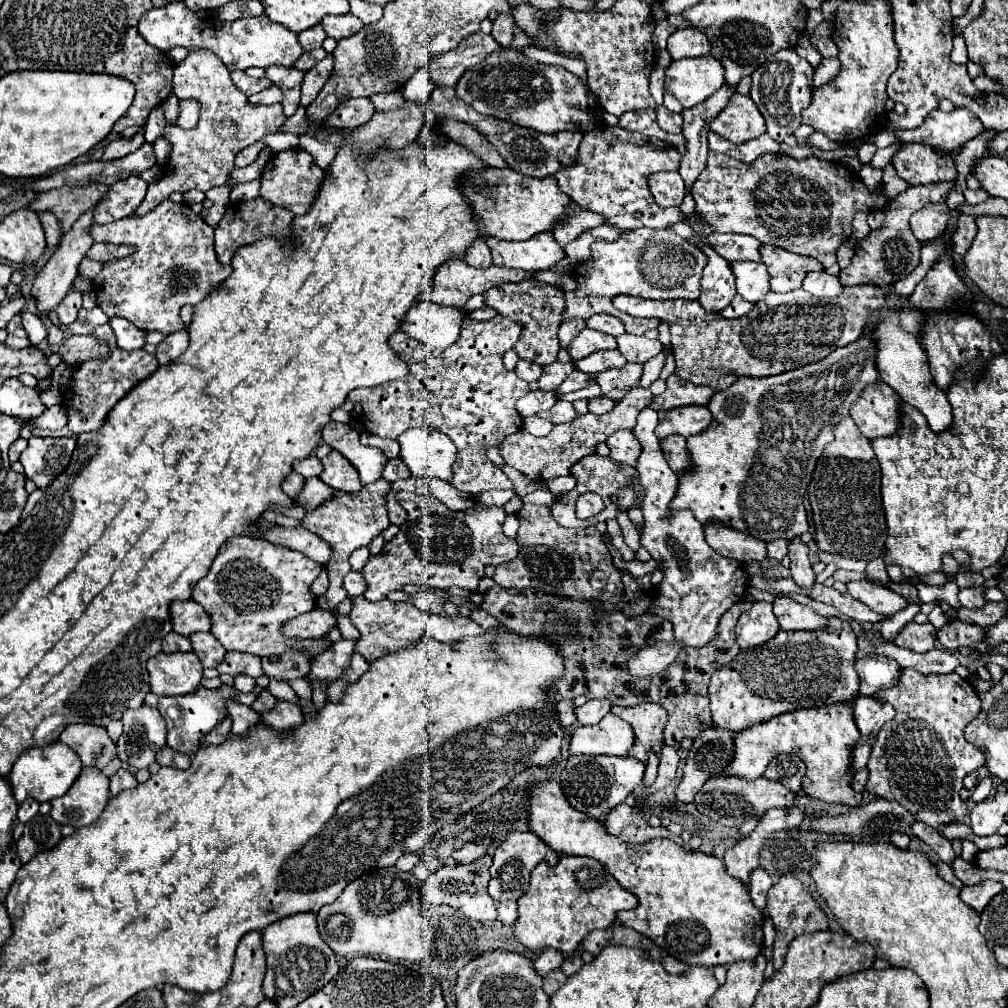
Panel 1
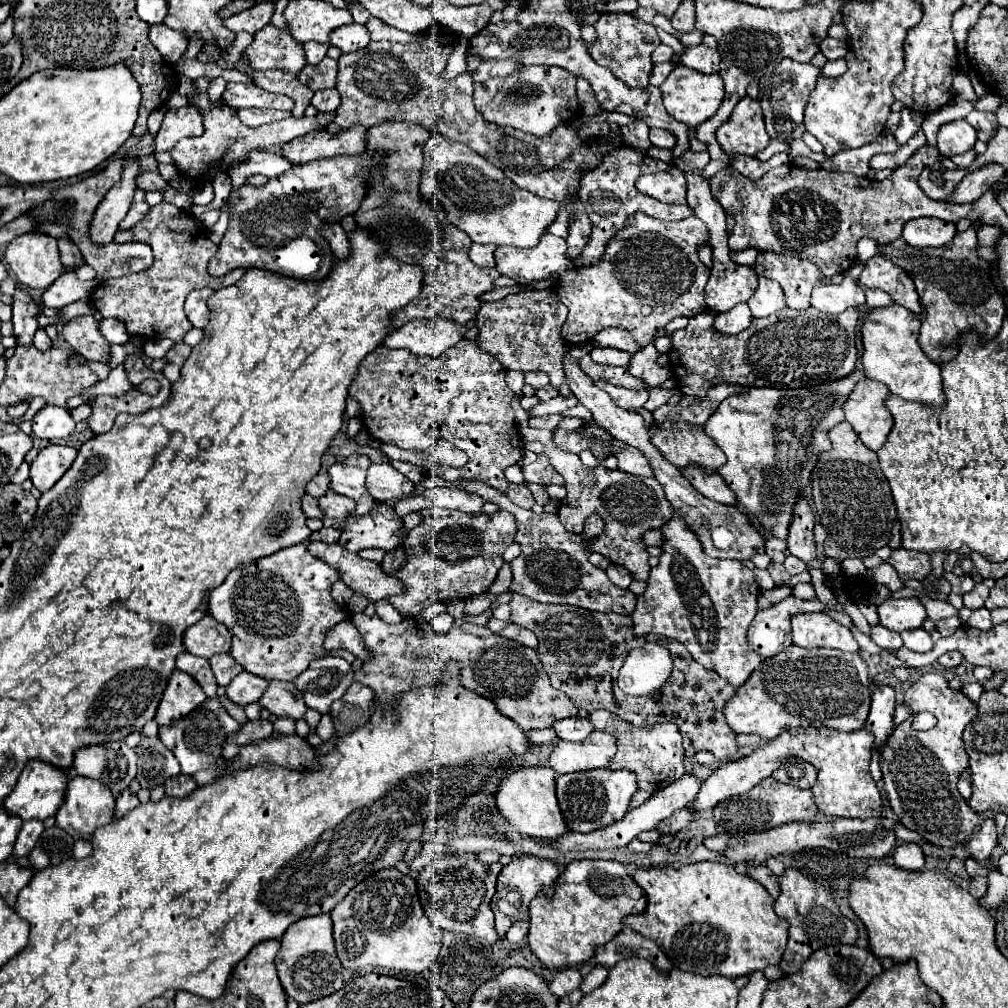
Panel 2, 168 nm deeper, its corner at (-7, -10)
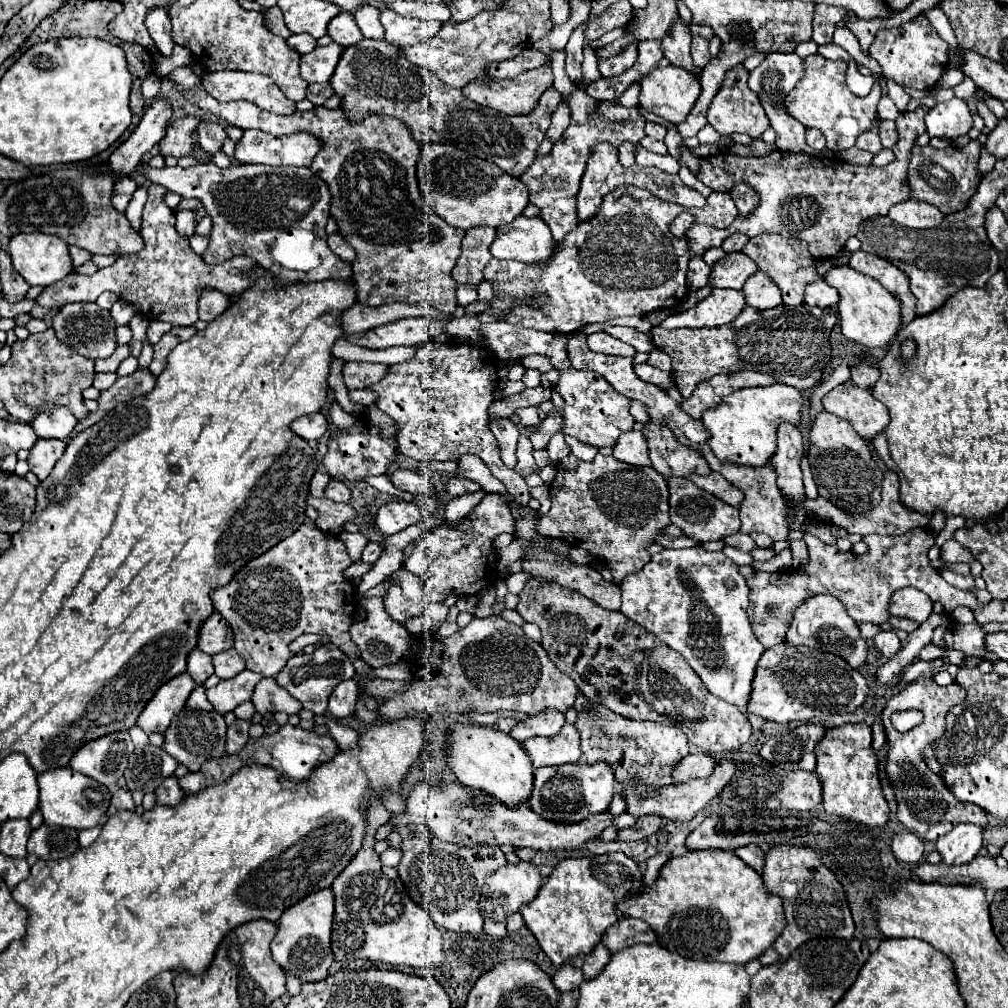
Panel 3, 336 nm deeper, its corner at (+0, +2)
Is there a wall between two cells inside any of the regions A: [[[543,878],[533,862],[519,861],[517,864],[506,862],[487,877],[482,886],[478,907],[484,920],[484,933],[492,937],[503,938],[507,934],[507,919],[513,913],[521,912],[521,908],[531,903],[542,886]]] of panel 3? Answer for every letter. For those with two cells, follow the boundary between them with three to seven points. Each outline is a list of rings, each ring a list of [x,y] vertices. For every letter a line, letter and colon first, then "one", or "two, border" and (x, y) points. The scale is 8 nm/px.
A: one

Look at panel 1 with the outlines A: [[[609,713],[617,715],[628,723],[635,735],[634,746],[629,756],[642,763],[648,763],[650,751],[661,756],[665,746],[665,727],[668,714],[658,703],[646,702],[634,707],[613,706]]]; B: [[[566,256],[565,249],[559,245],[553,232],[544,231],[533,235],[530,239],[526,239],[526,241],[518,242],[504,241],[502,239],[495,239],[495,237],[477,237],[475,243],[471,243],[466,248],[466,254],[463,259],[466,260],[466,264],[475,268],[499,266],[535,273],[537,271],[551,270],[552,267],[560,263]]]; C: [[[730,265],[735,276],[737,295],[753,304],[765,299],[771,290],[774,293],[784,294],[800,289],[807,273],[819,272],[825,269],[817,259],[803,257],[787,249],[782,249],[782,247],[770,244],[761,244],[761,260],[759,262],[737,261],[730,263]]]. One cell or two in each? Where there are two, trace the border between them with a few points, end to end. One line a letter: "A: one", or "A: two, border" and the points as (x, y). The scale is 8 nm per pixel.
A: one
B: two, border (485, 238), (484, 240), (489, 249), (493, 265)
C: two, border (760, 262), (765, 265), (770, 278), (771, 289)

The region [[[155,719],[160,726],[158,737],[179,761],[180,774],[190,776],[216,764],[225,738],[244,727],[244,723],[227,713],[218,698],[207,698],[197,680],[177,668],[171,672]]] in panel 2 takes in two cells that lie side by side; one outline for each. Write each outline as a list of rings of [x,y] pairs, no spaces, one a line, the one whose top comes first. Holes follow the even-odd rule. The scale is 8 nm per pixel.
[[[176,668],[171,672],[168,685],[165,686],[161,702],[159,702],[155,714],[156,722],[159,726],[172,725],[175,720],[192,713],[207,699],[207,694],[197,680]]]
[[[208,698],[192,713],[175,720],[172,725],[160,726],[158,737],[179,761],[180,774],[193,776],[196,771],[209,769],[216,764],[216,759],[221,756],[220,750],[225,738],[230,733],[238,732],[243,727],[244,723],[231,717],[218,698]]]

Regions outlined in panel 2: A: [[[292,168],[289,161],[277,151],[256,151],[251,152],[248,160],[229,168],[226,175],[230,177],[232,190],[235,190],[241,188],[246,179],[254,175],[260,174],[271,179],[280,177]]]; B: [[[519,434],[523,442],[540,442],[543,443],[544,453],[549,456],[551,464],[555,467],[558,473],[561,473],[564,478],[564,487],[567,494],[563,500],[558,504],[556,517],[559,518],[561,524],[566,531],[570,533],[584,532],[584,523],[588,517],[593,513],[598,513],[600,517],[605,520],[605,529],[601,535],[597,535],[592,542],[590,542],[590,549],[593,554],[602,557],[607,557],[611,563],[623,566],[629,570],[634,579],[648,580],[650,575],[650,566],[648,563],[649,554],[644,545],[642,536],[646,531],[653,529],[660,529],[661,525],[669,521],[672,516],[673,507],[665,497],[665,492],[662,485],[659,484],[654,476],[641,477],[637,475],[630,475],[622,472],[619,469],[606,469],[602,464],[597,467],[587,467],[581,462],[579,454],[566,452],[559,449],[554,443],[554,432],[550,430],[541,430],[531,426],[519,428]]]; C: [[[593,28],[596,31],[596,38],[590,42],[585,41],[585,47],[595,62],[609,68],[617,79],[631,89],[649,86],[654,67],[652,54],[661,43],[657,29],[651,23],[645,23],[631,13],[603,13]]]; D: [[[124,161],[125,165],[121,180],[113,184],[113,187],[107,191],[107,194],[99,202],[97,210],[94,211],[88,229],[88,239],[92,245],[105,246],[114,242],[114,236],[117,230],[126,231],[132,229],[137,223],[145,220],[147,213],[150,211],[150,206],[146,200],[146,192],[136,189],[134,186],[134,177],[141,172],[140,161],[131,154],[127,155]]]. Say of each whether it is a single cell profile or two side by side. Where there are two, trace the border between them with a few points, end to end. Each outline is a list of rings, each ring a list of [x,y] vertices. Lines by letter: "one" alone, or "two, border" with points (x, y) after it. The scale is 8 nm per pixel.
A: one
B: one
C: one
D: two, border (136, 189), (133, 192), (125, 216), (118, 223), (118, 229)

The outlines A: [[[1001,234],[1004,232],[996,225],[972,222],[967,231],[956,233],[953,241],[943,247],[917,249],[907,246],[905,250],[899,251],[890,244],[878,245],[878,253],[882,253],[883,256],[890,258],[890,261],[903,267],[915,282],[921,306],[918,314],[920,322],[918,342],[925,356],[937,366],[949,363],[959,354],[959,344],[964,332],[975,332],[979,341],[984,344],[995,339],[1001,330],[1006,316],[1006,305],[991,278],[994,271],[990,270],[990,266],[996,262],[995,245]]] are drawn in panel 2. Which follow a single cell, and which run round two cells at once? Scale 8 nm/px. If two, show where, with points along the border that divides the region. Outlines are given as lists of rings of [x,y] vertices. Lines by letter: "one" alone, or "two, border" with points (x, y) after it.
A: two, border (980, 224), (975, 229), (977, 240), (975, 252), (991, 264)

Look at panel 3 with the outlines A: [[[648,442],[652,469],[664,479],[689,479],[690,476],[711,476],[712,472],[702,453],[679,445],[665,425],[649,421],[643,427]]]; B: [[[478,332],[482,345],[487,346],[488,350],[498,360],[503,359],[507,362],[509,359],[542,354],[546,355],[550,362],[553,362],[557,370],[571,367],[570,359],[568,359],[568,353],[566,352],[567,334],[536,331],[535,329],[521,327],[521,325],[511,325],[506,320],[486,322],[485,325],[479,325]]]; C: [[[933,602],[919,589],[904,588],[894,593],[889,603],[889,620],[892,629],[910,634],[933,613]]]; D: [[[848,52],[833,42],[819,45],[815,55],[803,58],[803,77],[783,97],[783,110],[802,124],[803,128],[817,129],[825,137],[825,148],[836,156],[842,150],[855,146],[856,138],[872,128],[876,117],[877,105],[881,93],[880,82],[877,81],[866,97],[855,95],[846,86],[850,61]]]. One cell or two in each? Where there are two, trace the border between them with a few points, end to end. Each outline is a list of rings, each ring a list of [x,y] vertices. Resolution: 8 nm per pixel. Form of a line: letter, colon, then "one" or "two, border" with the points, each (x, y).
A: one
B: one
C: two, border (889, 616), (910, 618), (919, 623)
D: two, border (816, 52), (825, 58), (831, 60), (839, 59), (845, 62)

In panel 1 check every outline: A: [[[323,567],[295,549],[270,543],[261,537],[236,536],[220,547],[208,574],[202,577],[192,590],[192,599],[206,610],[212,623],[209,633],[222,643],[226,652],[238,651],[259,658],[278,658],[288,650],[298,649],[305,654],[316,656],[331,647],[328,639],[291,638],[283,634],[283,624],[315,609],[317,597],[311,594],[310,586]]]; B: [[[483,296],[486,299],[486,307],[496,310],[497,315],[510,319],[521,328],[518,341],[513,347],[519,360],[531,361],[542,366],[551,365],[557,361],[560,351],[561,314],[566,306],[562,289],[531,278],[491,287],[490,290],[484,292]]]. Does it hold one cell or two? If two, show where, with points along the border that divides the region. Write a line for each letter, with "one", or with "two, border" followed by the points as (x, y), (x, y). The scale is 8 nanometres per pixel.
A: one
B: one

